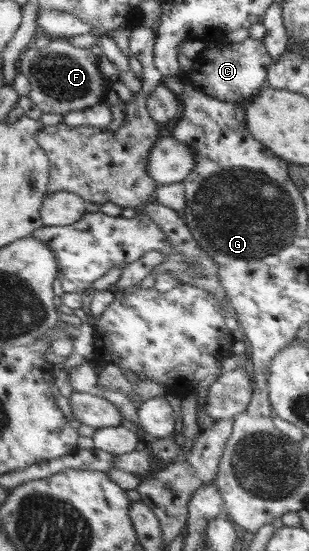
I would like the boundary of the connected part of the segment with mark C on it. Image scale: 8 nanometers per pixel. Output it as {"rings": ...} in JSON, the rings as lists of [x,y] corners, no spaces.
{"rings":[[[248,37],[242,42],[222,42],[212,49],[204,48],[200,55],[192,60],[190,70],[182,78],[216,100],[238,103],[252,99],[254,95],[258,95],[260,89],[265,88],[267,68],[273,62],[264,49],[263,40],[252,40]]]}

